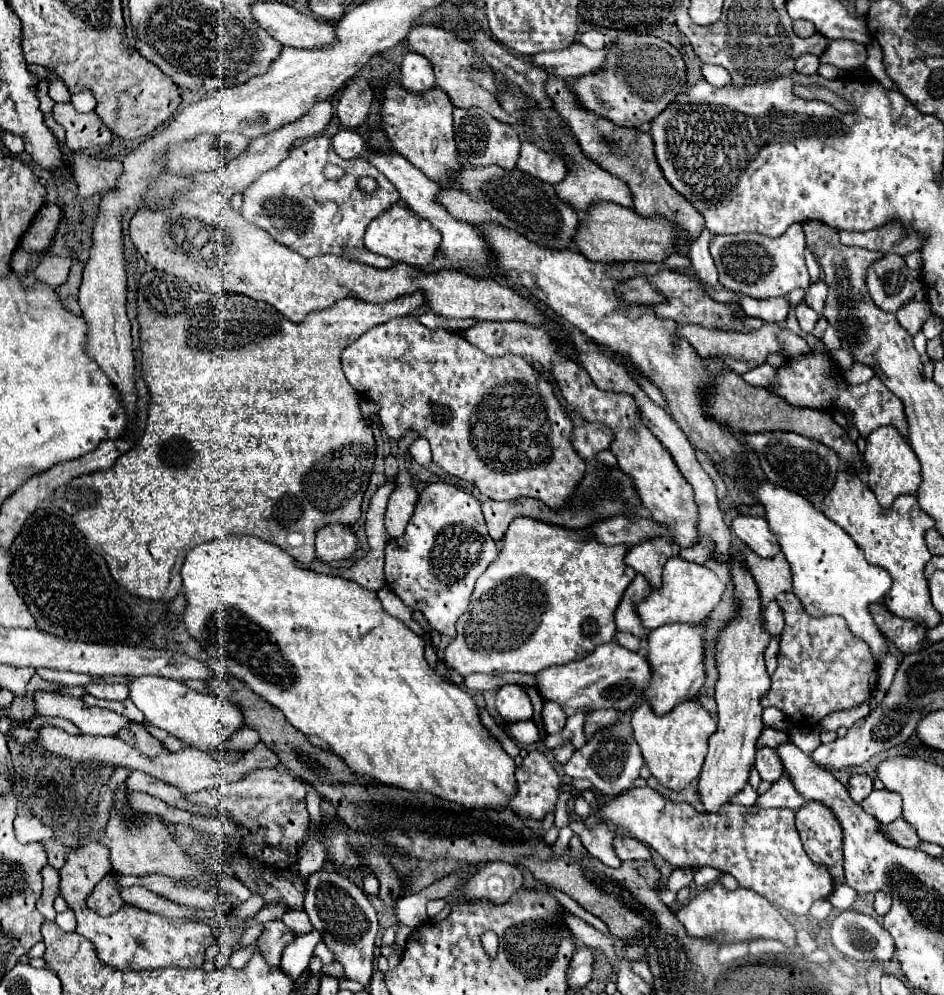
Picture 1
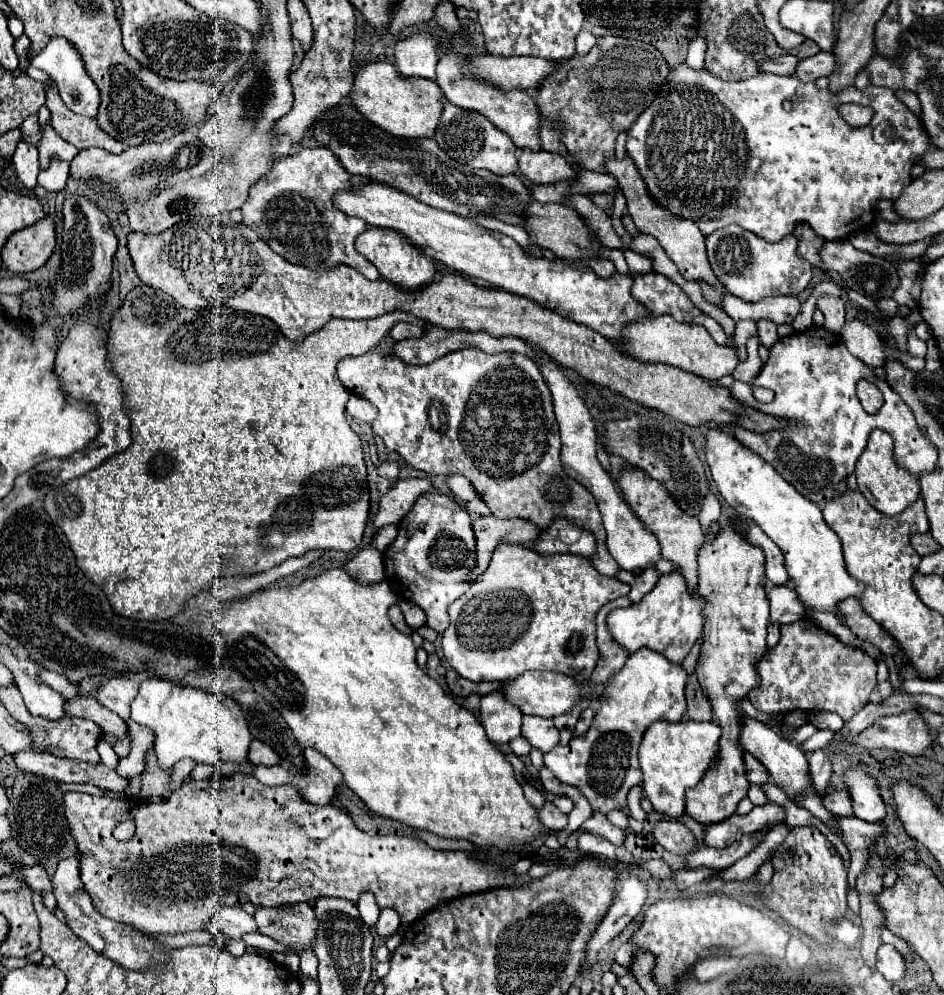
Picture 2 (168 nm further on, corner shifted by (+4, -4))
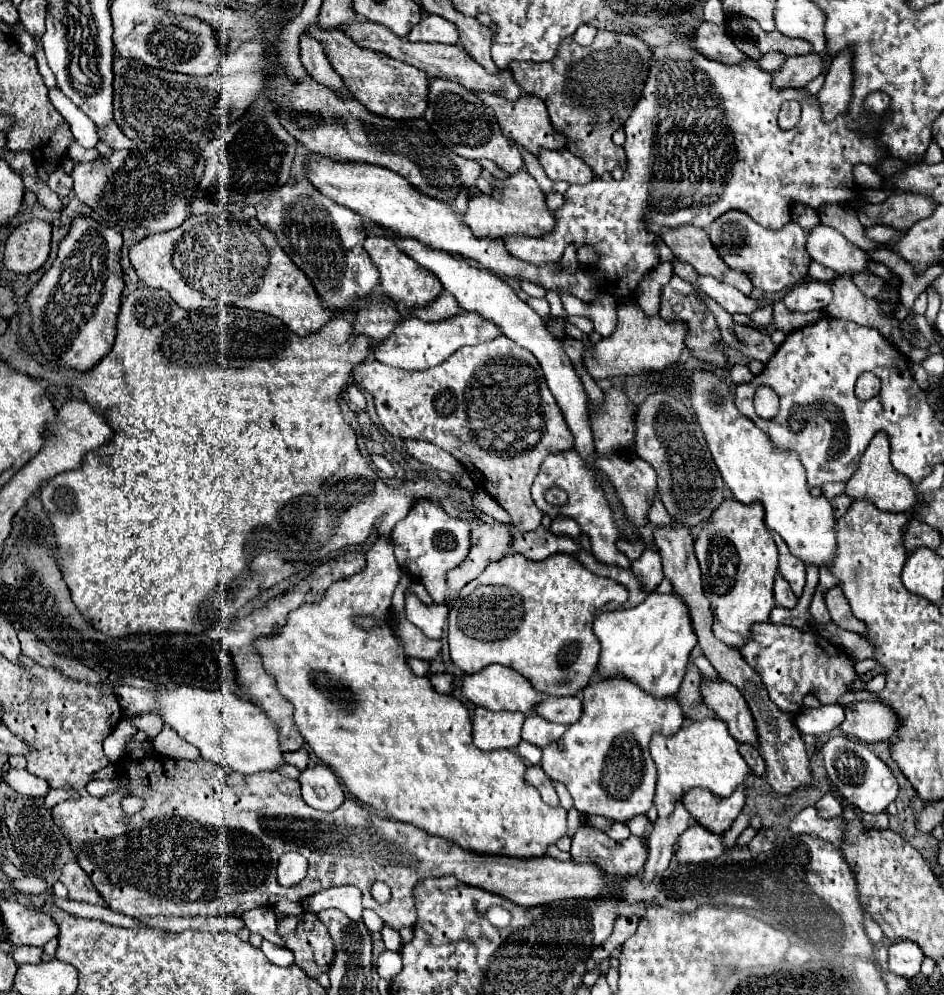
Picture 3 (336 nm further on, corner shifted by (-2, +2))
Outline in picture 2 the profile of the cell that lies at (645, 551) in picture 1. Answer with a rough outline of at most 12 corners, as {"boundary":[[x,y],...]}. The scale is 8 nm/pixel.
{"boundary":[[540,357],[562,437],[562,467],[594,495],[606,547],[626,571],[660,543],[596,459],[596,423],[550,357]]}

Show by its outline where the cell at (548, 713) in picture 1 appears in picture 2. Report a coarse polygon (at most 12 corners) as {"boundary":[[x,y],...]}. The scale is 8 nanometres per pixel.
{"boundary":[[524,715],[522,735],[544,753],[558,745],[552,719]]}

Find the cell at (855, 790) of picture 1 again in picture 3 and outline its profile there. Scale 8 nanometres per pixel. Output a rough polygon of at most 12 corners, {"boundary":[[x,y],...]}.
{"boundary":[[826,793],[814,807],[822,819],[842,815],[840,797]]}

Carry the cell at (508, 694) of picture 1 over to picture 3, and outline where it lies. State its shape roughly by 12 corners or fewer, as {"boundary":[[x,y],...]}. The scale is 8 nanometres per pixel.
{"boundary":[[490,713],[472,719],[482,751],[514,749],[522,741],[524,713]]}

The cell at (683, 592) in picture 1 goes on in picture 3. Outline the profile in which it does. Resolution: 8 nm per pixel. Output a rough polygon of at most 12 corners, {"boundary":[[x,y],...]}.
{"boundary":[[674,593],[598,615],[598,675],[674,697],[696,645]]}

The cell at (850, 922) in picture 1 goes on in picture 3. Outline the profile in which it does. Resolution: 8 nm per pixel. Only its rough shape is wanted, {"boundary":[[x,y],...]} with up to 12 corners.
{"boundary":[[912,941],[888,947],[888,971],[916,977],[924,959]]}

